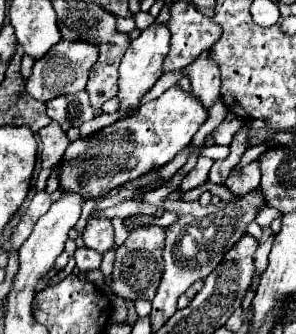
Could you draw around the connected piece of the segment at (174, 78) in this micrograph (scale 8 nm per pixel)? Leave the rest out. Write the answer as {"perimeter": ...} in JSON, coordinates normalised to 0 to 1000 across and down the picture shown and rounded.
{"perimeter":[[[615,210],[551,219],[547,231],[524,249],[520,260],[514,260],[514,266],[507,266],[507,272],[480,293],[473,314],[534,293],[554,272],[561,272],[561,266],[598,254],[618,228],[622,222],[615,219]]]}

